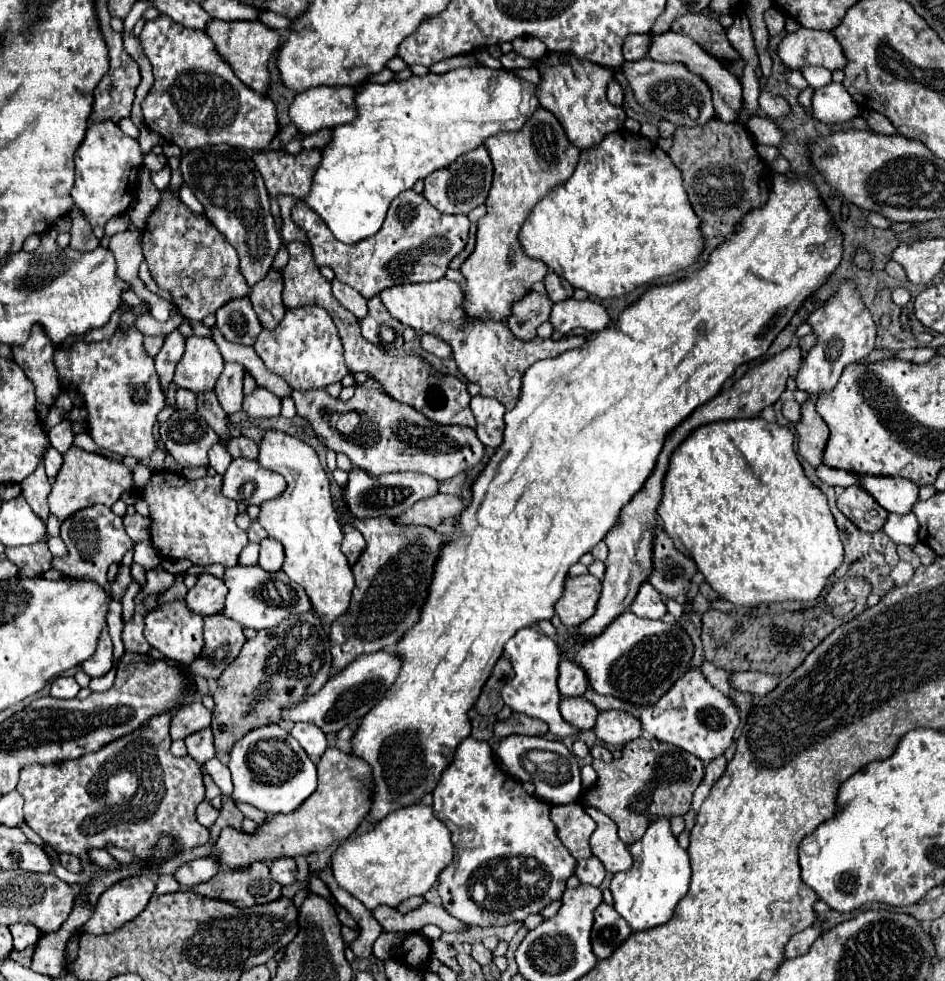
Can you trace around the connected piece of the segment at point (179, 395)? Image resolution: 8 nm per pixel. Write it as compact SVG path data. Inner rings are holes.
M176 389L176 407L196 411L196 393L188 389Z

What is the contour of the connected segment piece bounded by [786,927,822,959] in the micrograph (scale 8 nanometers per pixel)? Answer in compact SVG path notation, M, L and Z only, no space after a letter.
M808 927L806 931L792 935L792 939L786 945L786 957L790 959L790 957L796 957L796 955L804 955L820 935L822 935L820 927Z

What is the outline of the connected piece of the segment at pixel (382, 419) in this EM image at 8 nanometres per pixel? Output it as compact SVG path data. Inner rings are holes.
M356 387L356 393L348 401L336 401L324 389L318 391L292 391L290 395L296 403L298 415L306 417L318 439L338 453L346 453L354 467L370 471L372 475L396 473L396 471L414 471L426 473L438 481L446 481L458 473L468 471L470 467L478 465L484 457L484 445L480 443L478 435L470 427L462 425L440 425L392 399L386 391L374 387ZM356 411L360 415L358 427L348 433L340 435L336 429L336 421L346 413Z

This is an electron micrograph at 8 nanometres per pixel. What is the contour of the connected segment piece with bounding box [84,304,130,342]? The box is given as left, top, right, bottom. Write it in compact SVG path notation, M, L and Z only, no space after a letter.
M123 304L119 307L111 316L108 323L99 329L92 329L84 335L84 340L87 342L101 341L104 339L109 339L115 332L119 324L120 315L124 313L130 306Z

